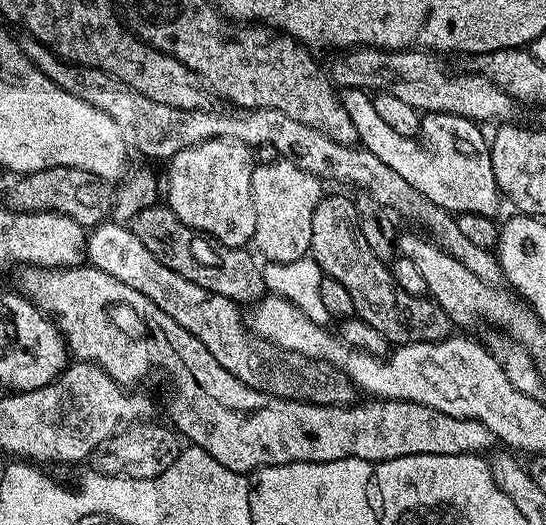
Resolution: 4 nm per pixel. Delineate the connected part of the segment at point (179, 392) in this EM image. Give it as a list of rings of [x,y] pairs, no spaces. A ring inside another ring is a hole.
[[[88,263],[66,269],[27,265],[18,273],[21,274],[17,277],[16,288],[21,296],[56,325],[65,338],[68,352],[76,360],[105,369],[107,375],[111,375],[111,379],[122,387],[140,386],[137,384],[152,369],[169,373],[168,420],[172,428],[190,446],[207,451],[211,459],[236,473],[249,475],[268,465],[327,463],[352,457],[374,462],[403,459],[407,455],[485,455],[494,448],[494,435],[483,423],[447,415],[423,403],[375,399],[367,405],[317,405],[314,401],[292,401],[247,387],[247,383],[235,379],[235,375],[231,375],[231,371],[227,371],[227,367],[223,367],[223,363],[219,363],[219,359],[215,359],[215,355],[211,355],[211,351],[207,351],[207,347],[203,347],[203,343],[199,343],[187,327],[179,327],[167,311],[159,311],[147,295],[135,291],[135,287],[127,287],[127,283],[119,283],[115,275],[107,275],[107,271],[99,271]]]

